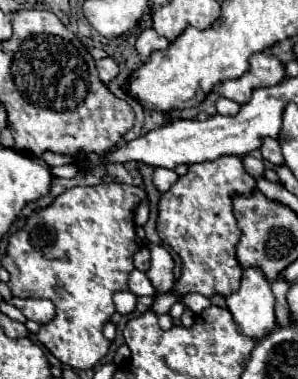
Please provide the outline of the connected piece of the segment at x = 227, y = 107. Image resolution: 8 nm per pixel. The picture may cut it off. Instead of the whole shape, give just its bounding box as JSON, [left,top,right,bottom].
[217,97,239,115]

